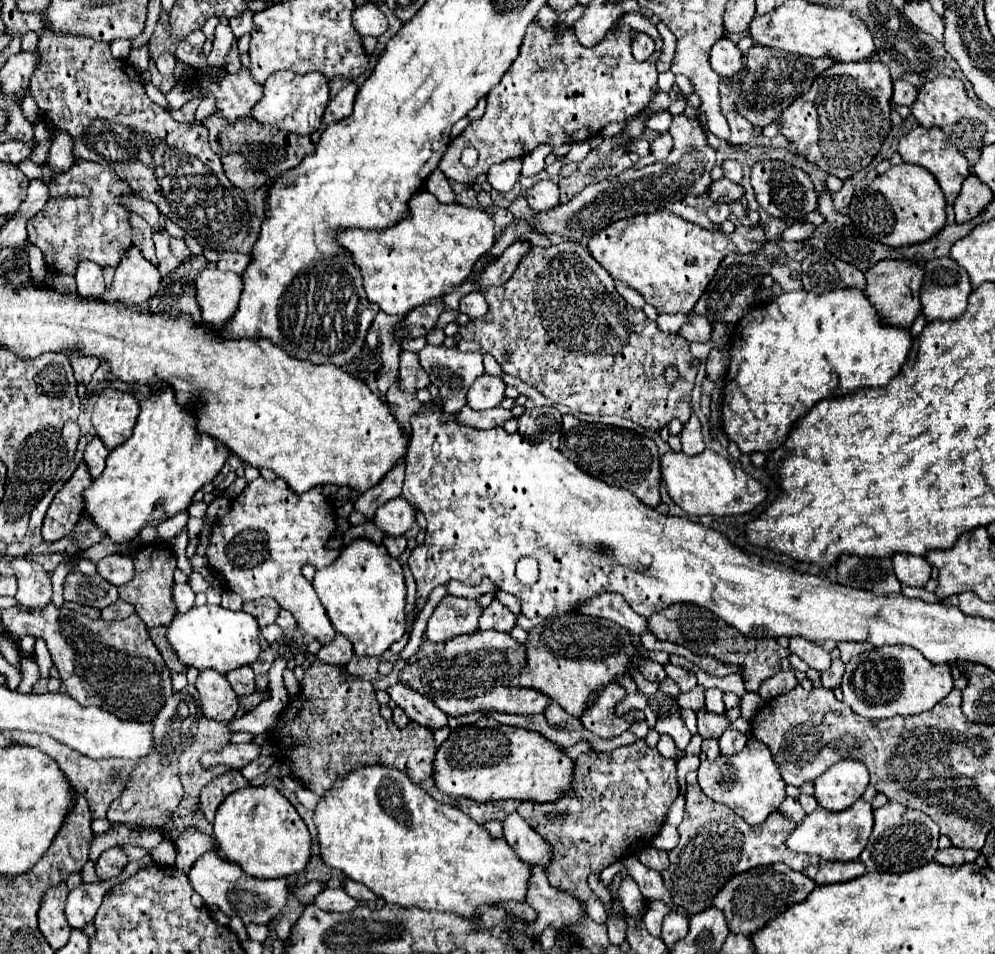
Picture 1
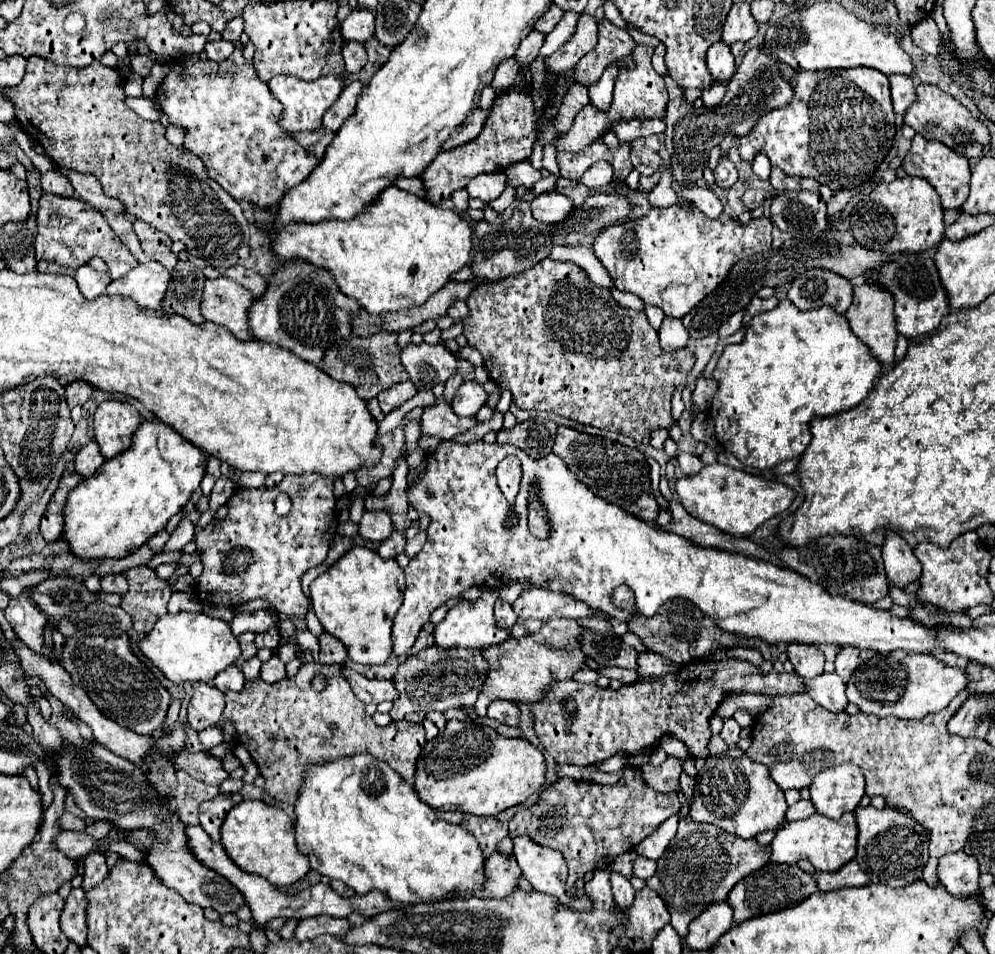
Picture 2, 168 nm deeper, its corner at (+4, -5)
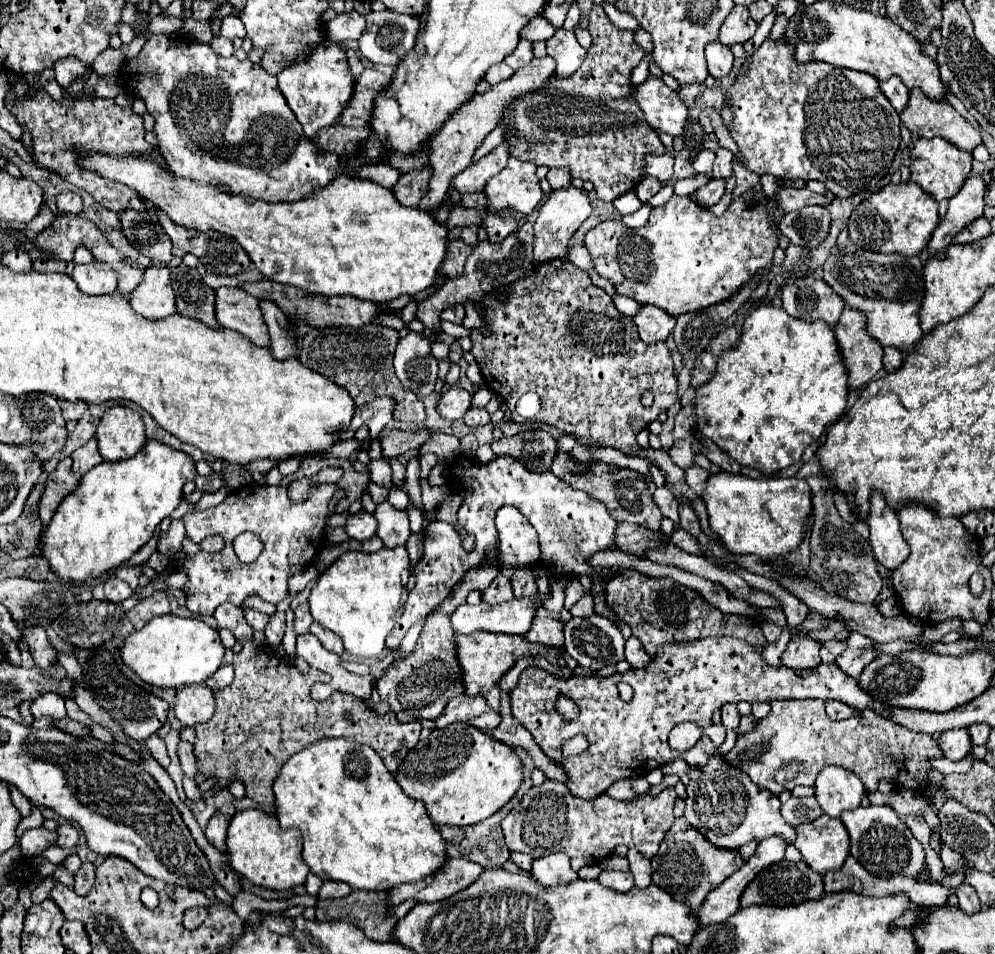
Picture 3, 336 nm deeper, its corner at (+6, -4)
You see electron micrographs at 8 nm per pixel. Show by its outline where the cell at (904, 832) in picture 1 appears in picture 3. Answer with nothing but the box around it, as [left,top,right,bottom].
[841,806,925,878]

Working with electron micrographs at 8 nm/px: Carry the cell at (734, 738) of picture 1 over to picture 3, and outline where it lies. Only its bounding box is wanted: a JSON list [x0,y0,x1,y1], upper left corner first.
[721,704,741,730]

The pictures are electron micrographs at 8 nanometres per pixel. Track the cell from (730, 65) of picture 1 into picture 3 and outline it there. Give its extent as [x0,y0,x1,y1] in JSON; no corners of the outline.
[705,42,733,80]

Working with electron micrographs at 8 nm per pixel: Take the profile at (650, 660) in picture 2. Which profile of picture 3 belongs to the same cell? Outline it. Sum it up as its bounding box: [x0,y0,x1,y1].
[625,638,651,668]

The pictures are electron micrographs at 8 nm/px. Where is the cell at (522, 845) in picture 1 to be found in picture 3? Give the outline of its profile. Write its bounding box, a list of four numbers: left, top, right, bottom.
[531,852,577,886]

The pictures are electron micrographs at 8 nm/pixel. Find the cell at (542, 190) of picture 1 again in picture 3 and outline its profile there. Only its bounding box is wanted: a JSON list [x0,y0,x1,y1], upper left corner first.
[533,188,591,264]

